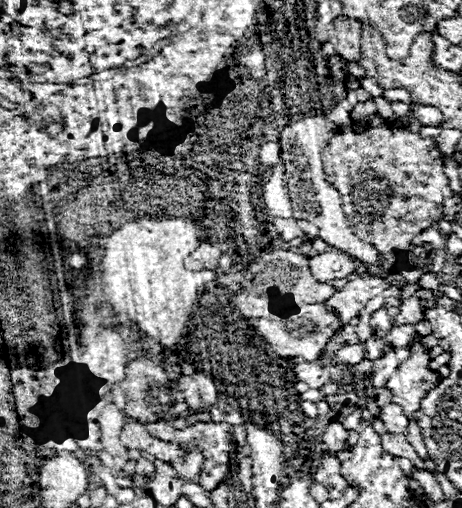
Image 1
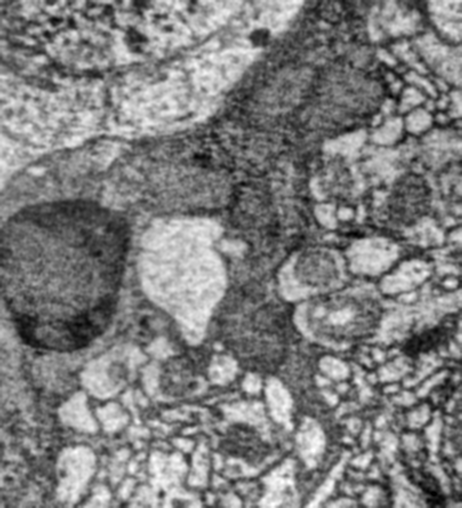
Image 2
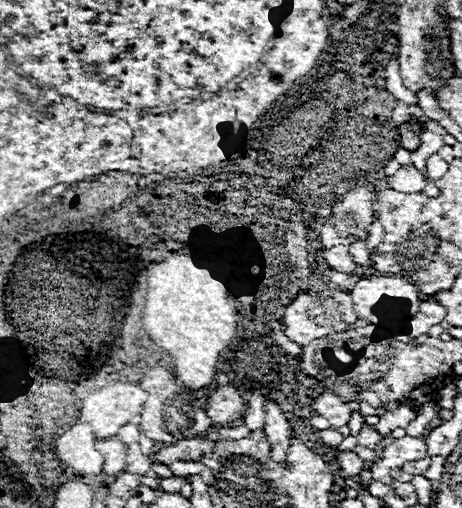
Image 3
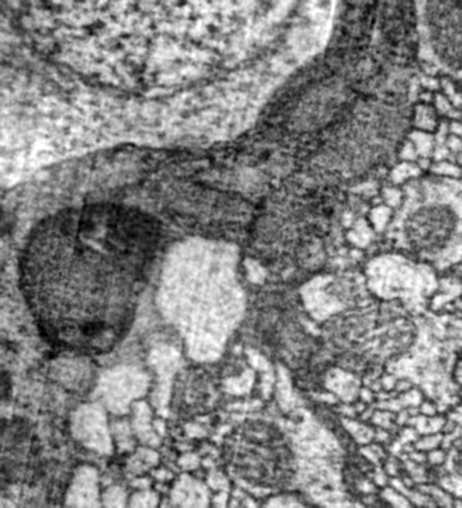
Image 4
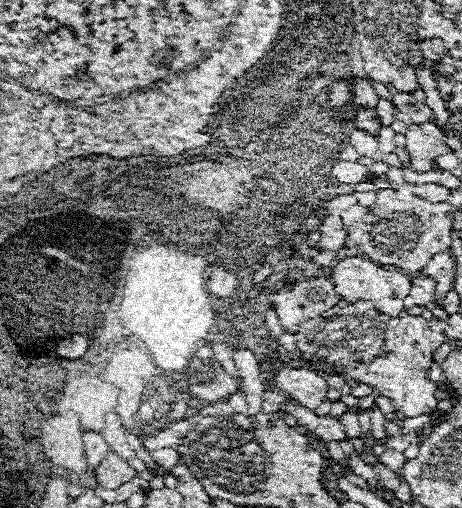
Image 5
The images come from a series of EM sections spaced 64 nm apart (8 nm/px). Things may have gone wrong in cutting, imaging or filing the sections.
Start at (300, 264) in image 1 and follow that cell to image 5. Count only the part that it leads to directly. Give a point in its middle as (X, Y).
(313, 299)

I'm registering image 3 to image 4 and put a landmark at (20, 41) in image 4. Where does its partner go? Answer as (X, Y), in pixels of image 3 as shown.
(4, 68)

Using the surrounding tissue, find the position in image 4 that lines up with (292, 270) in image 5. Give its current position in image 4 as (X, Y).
(324, 265)

